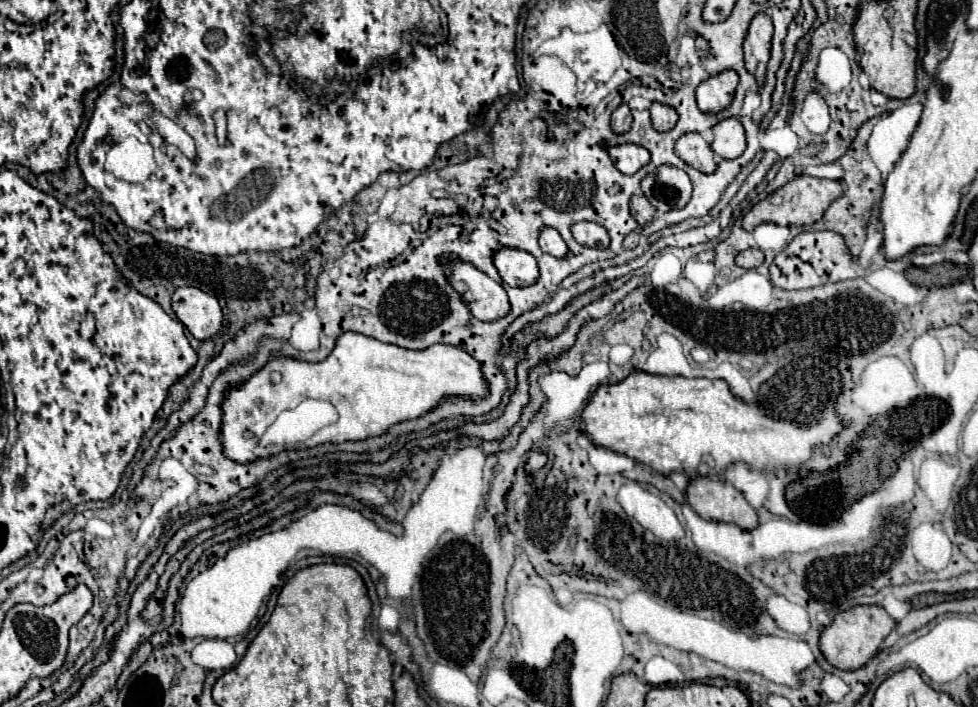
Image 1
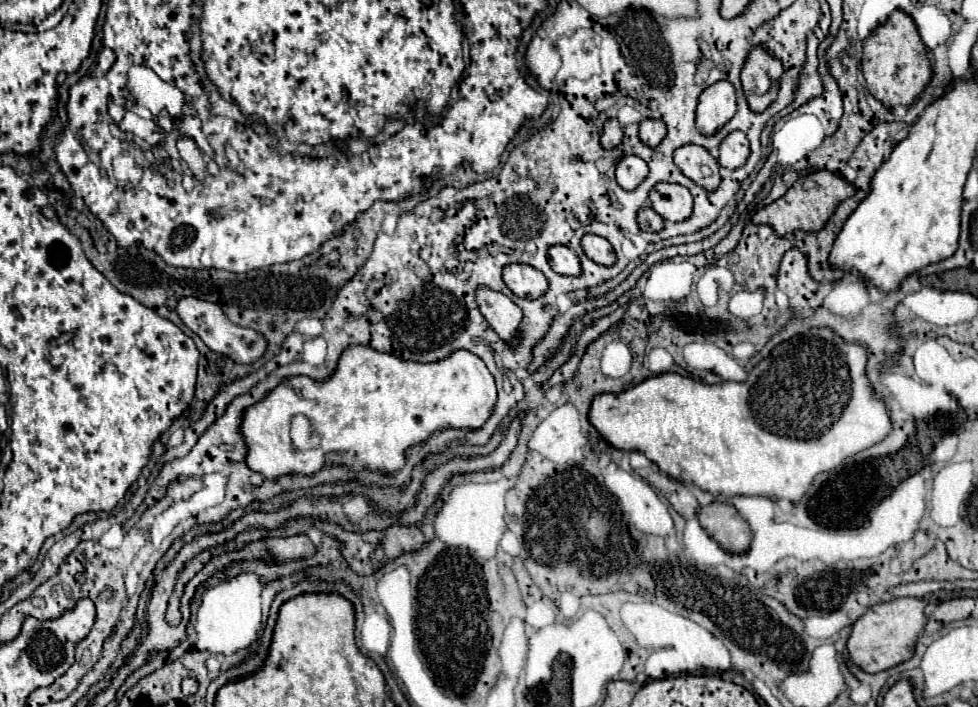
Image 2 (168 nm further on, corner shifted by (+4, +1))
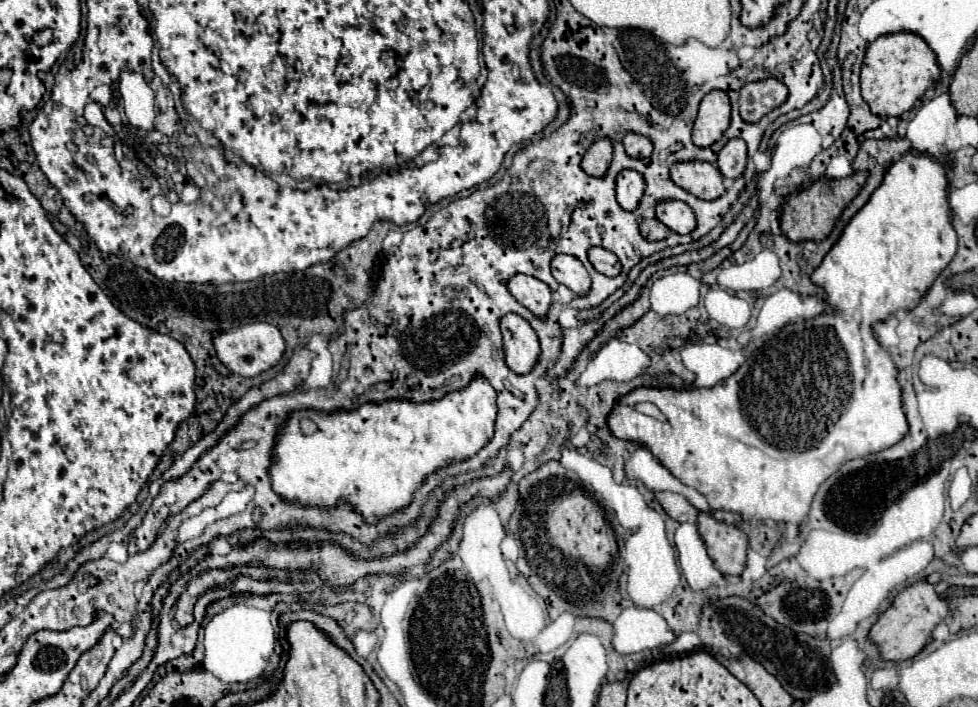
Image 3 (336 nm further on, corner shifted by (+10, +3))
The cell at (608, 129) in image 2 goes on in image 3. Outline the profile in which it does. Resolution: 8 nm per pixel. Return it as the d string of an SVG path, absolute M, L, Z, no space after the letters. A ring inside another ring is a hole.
M601 137L597 139L585 153L581 167L589 173L589 175L605 175L609 163L611 163L611 155L613 155L613 143L609 137Z

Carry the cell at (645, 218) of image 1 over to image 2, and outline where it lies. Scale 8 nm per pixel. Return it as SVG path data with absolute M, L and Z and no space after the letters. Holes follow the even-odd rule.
M641 209L637 221L643 231L661 231L663 229L663 217L657 215L653 209Z

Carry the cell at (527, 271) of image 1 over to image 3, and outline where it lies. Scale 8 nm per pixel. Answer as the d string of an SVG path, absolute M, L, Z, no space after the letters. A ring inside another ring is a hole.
M517 273L509 279L509 293L531 313L535 315L545 315L547 307L551 305L551 289L547 283L531 277Z

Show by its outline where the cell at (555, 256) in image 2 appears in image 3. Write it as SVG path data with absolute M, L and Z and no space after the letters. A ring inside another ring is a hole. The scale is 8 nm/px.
M555 255L551 261L551 273L557 283L567 285L575 295L585 295L591 287L591 279L585 279L585 267L573 255Z

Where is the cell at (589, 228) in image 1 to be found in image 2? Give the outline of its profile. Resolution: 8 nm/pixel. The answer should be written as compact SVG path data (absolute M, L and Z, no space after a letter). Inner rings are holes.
M585 235L581 239L581 245L583 245L583 251L589 259L593 259L595 263L599 265L605 265L605 267L611 267L615 265L617 257L615 257L615 251L613 247L609 245L607 239L599 237L599 235Z

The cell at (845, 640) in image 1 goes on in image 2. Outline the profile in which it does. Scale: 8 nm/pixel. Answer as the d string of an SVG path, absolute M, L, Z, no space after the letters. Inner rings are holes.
M897 597L869 607L869 611L859 617L851 629L851 637L847 641L851 661L867 673L879 673L911 659L915 655L919 633L927 625L925 605L927 601L919 597Z

